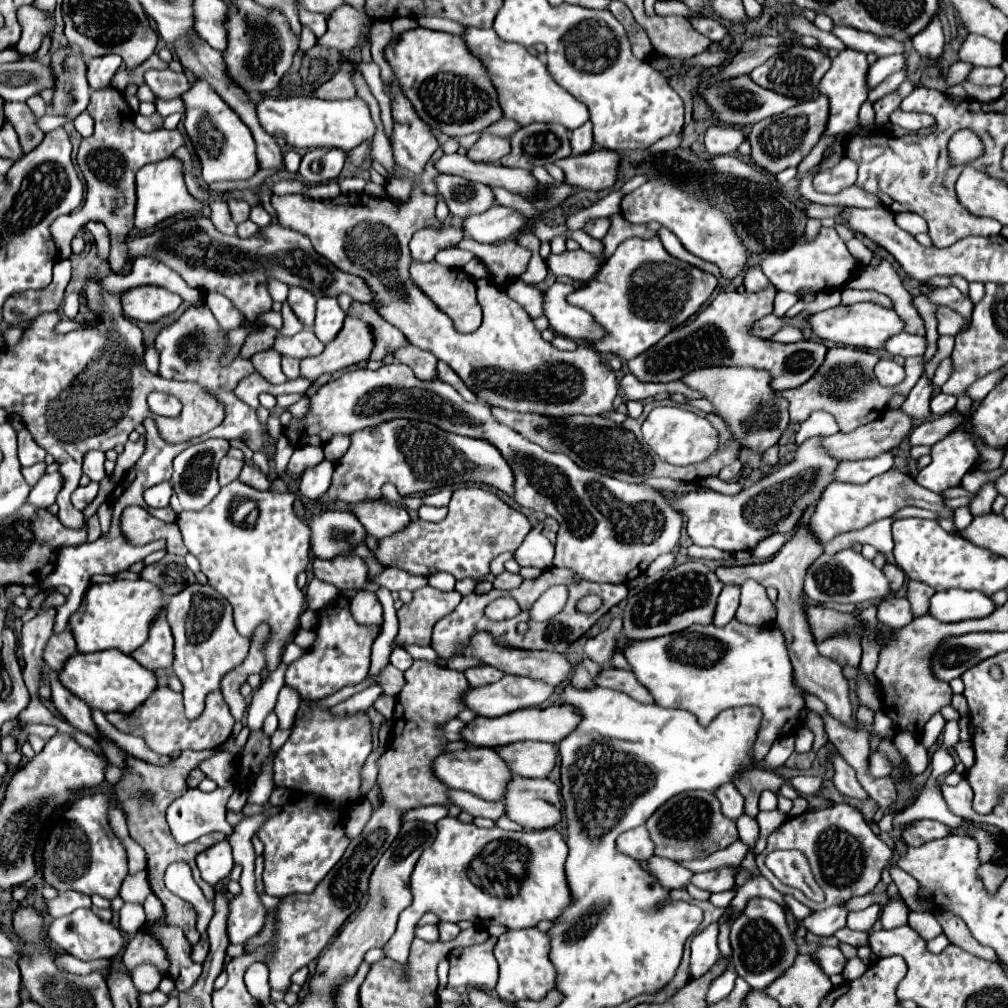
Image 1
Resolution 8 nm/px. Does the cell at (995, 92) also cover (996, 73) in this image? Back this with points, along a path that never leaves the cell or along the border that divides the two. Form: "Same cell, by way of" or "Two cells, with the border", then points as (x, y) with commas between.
Two cells, with the border (966, 80), (970, 83), (973, 83), (975, 86), (982, 87), (1003, 85)

